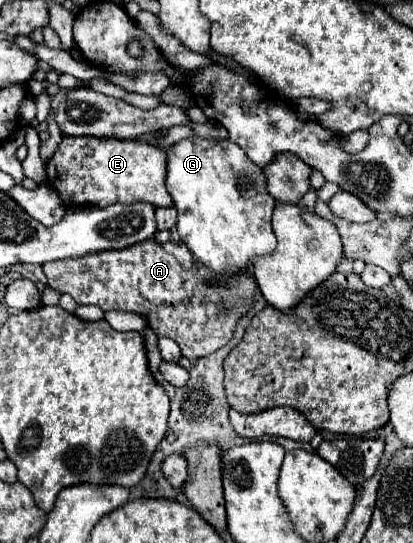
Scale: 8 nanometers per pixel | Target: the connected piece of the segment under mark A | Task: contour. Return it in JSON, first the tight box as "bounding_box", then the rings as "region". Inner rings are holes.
{"bounding_box":[42,239,256,359],"region":[[[152,239],[120,251],[94,253],[78,259],[50,261],[50,263],[44,263],[42,269],[44,269],[44,275],[48,277],[48,285],[58,293],[72,295],[78,305],[98,305],[102,311],[134,311],[134,313],[146,315],[152,329],[162,337],[174,339],[180,345],[182,355],[188,359],[206,357],[218,351],[222,345],[226,345],[232,339],[238,319],[252,309],[252,297],[256,289],[256,281],[246,273],[234,277],[234,281],[224,279],[220,275],[214,275],[206,267],[196,267],[186,245],[156,243]],[[222,301],[230,305],[228,313],[218,311],[218,303]]]}

